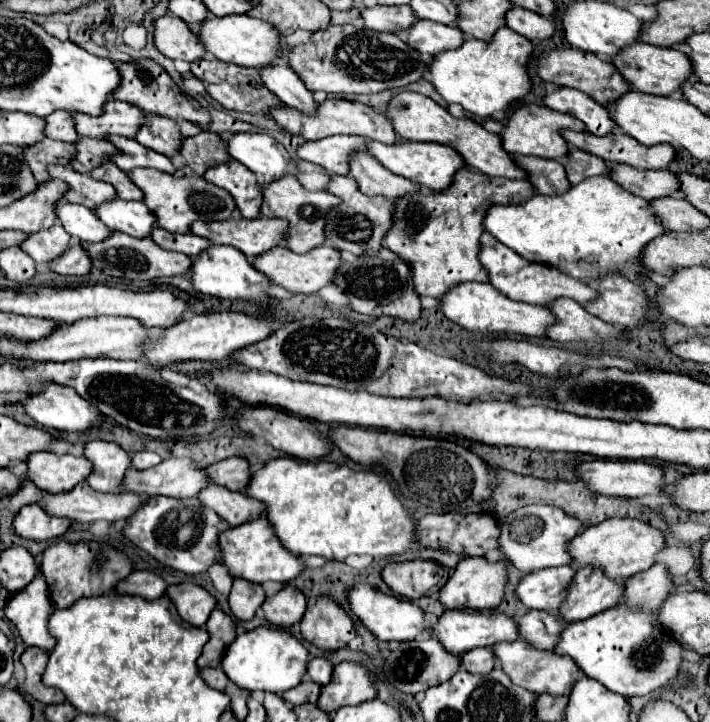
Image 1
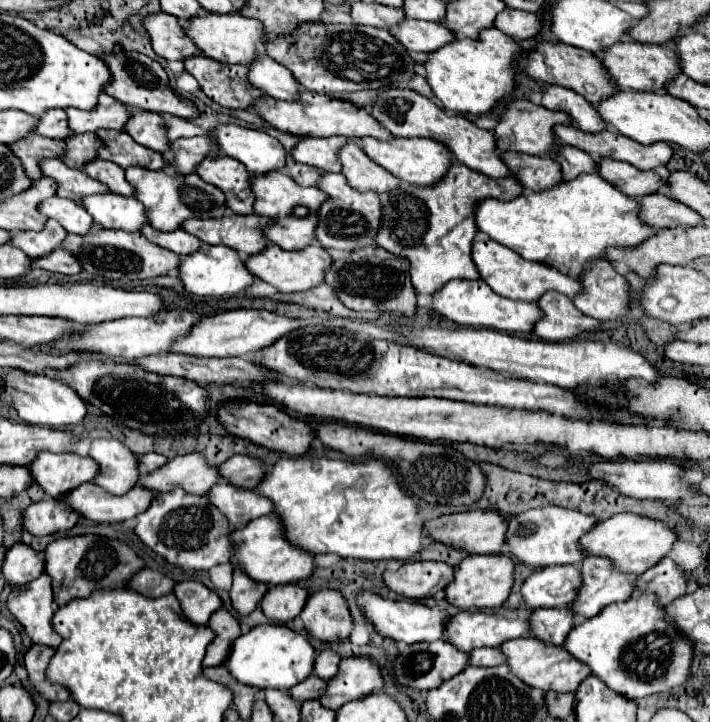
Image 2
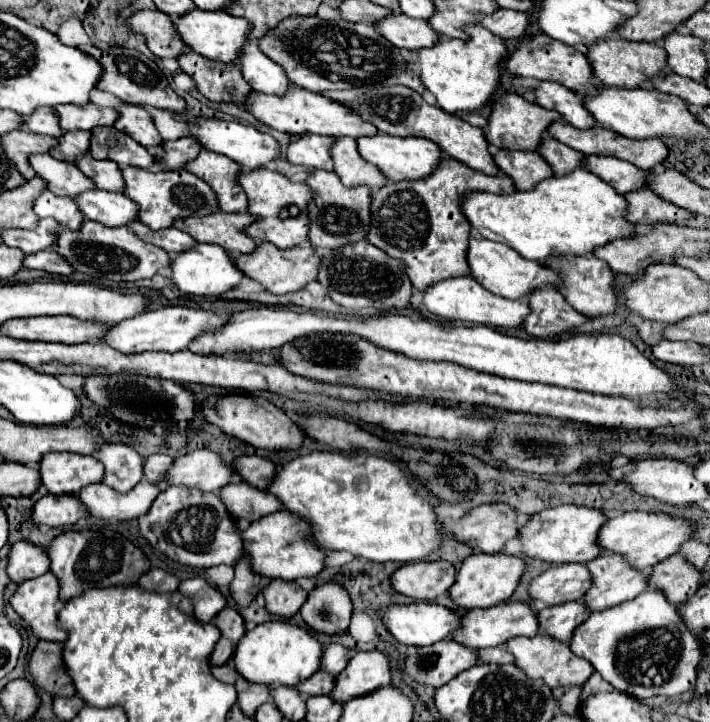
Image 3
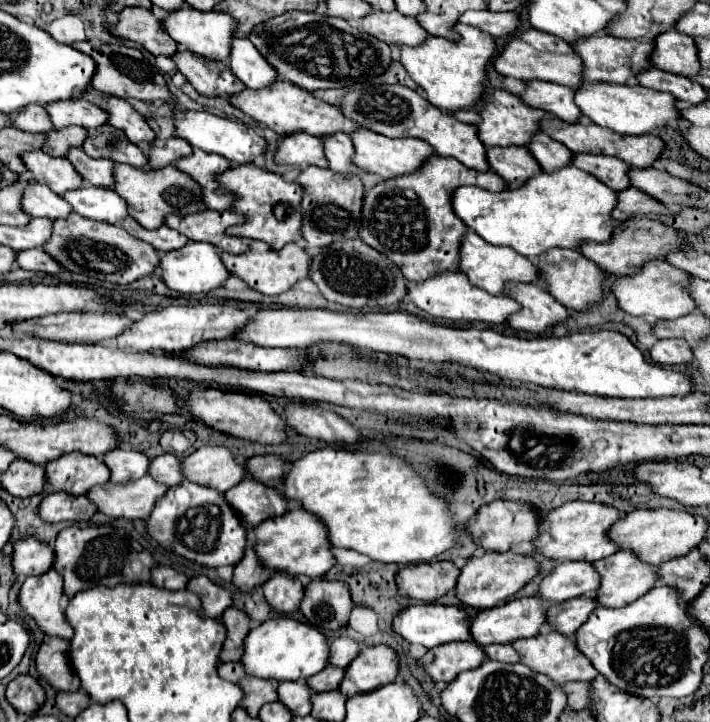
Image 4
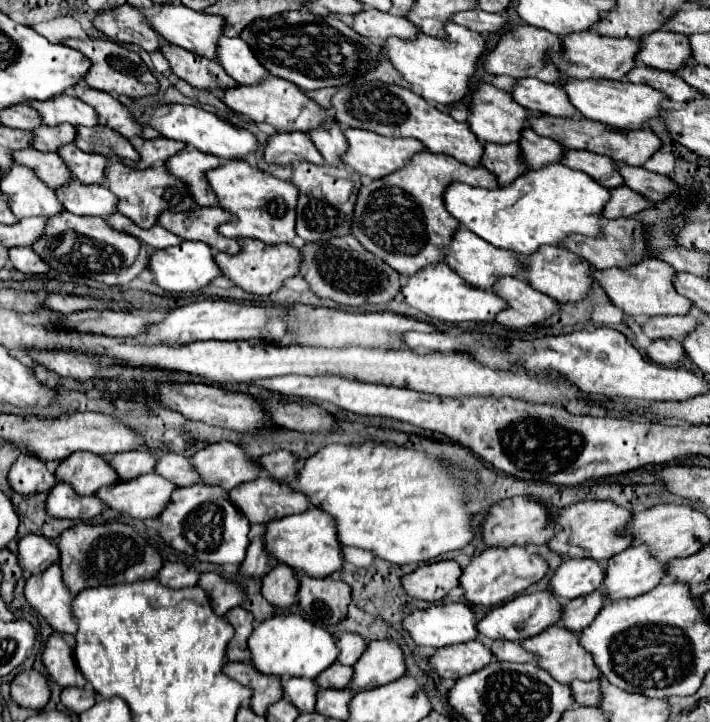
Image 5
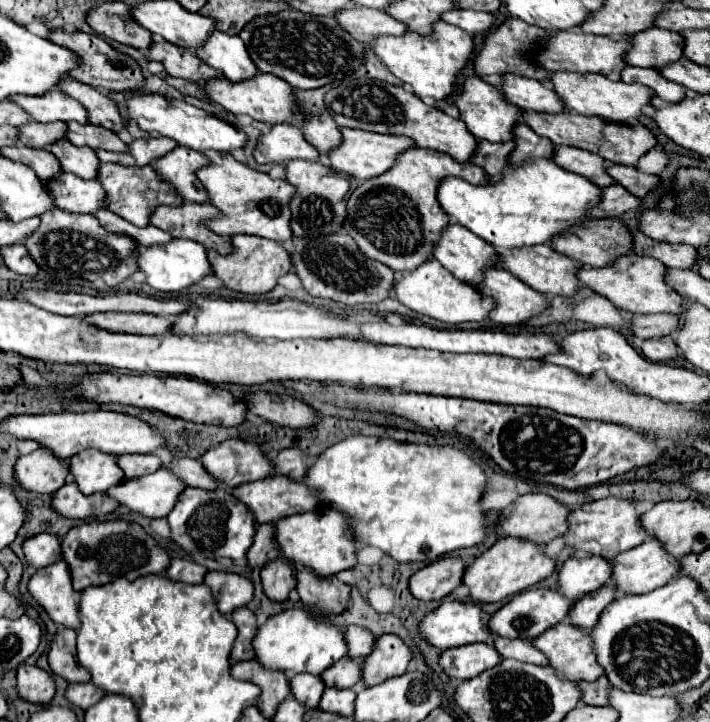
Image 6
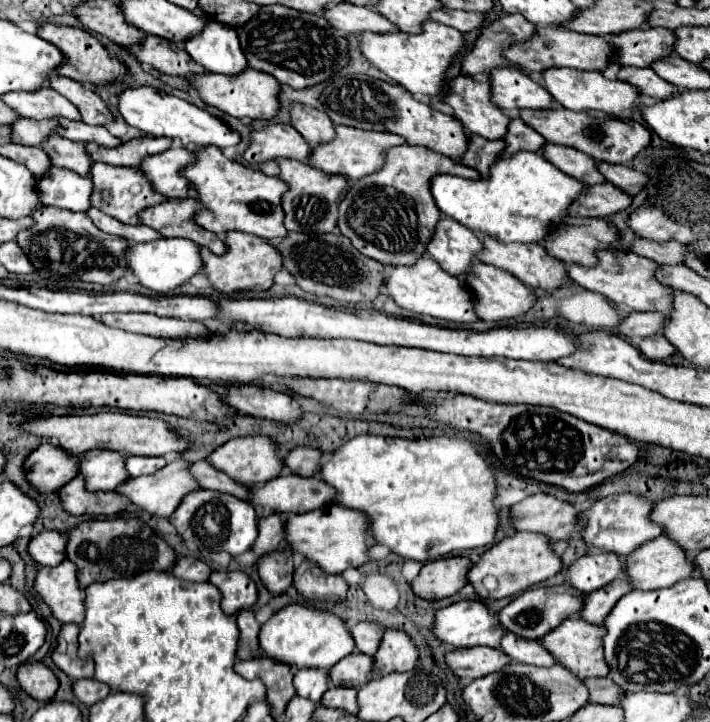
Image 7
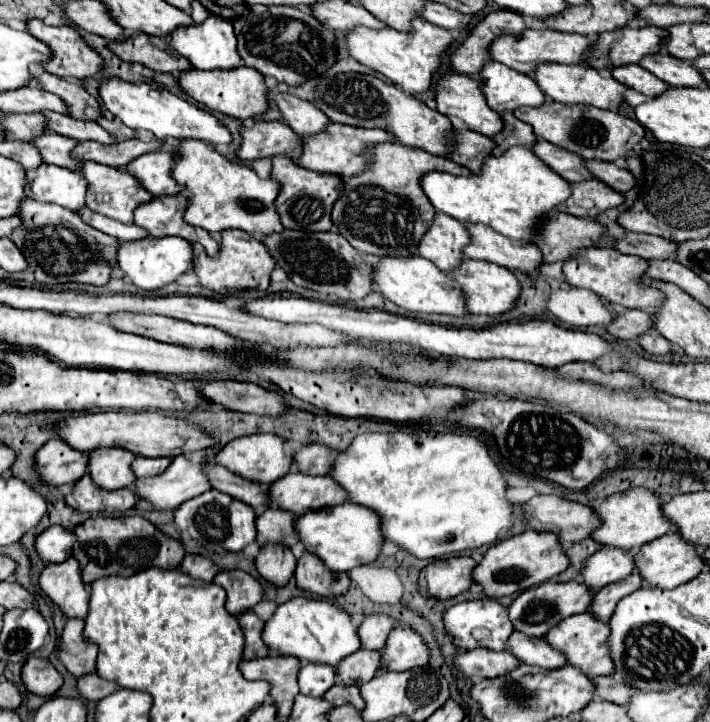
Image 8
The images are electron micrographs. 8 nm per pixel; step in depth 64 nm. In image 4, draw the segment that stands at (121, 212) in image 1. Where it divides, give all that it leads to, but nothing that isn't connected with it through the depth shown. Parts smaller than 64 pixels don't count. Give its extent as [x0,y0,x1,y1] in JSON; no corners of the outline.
[62,186,126,224]

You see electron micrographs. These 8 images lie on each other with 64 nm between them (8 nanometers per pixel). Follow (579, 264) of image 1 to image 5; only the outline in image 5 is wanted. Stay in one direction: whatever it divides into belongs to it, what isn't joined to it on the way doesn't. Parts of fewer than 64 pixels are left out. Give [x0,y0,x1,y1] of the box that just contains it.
[444,162,608,256]

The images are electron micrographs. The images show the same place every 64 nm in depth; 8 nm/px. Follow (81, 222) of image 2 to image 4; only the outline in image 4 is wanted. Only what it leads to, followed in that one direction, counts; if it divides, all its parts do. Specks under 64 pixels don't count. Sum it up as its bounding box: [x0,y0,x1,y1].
[22,180,72,218]

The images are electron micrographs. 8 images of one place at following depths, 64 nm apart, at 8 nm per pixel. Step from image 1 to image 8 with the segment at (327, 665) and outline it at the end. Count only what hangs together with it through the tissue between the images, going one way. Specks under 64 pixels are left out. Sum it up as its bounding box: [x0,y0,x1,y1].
[358,614,400,650]

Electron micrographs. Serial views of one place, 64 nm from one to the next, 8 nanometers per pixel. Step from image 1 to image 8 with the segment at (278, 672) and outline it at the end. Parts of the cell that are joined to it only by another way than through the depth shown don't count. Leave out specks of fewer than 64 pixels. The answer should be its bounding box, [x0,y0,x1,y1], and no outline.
[264,598,360,664]

